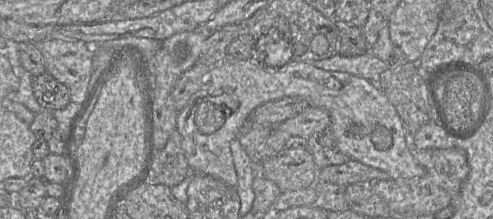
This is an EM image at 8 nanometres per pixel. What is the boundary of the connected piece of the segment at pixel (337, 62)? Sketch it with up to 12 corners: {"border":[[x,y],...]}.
{"border":[[371,52],[337,54],[307,63],[325,71],[347,72],[378,87],[390,68]]}

